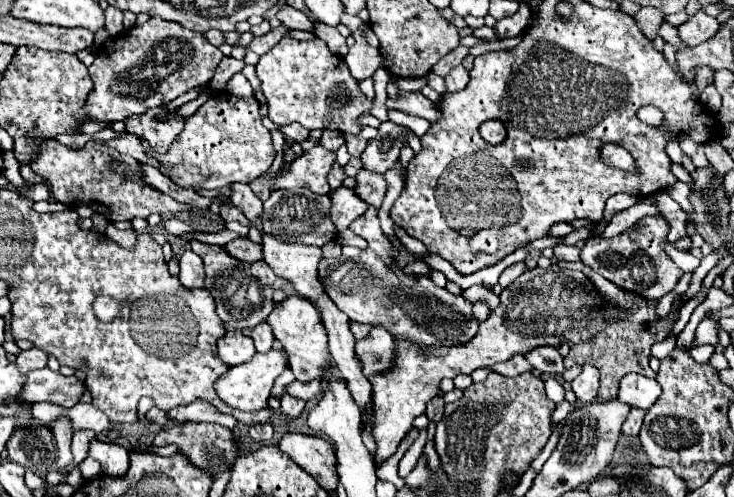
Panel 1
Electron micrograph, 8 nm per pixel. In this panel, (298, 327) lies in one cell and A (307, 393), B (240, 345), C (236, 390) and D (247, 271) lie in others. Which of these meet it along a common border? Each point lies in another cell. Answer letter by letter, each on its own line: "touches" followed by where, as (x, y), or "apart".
A: touches (308, 381)
B: apart
C: touches (287, 356)
D: touches (269, 313)

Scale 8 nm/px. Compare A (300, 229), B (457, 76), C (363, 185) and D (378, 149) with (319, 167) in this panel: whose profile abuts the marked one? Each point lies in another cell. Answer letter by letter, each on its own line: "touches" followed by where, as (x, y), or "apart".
A: touches (303, 188)
B: apart
C: apart
D: apart

